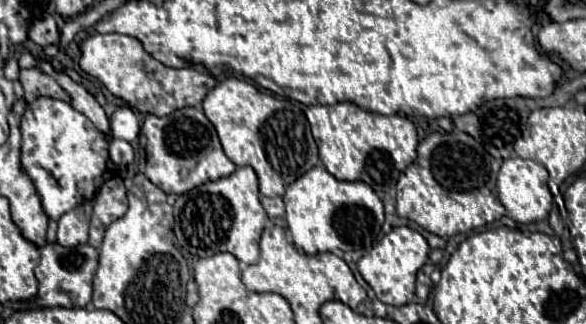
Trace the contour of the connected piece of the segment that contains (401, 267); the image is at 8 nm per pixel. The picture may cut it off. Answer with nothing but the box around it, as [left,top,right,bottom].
[358,227,430,305]

